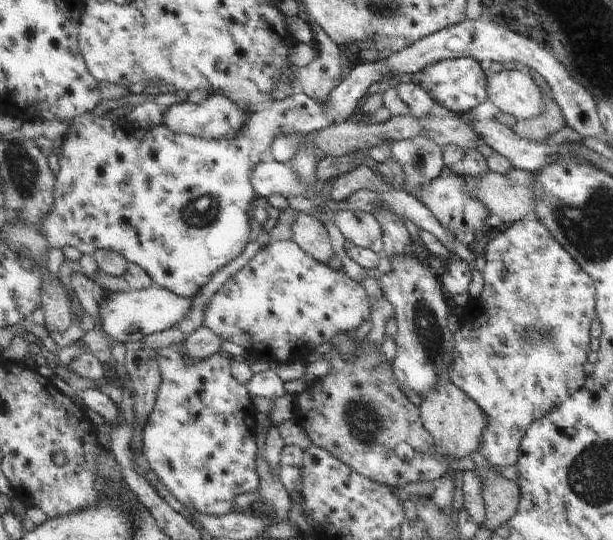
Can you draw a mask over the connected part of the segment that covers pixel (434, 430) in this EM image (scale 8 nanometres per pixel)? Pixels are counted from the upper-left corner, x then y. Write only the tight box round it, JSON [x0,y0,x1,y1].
[419,383,487,458]

